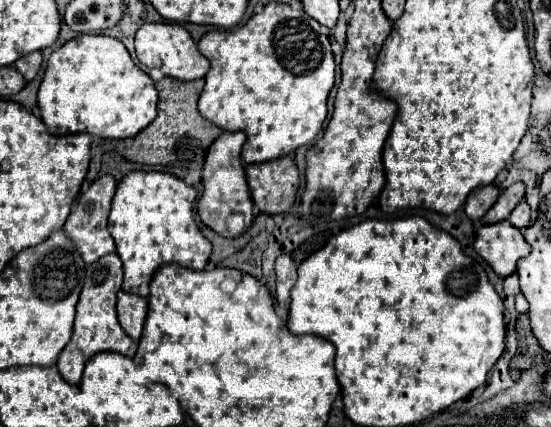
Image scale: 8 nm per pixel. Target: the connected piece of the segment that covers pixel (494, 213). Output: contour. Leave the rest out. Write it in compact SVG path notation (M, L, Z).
M516 182L510 188L506 188L500 194L500 198L496 200L496 204L488 210L488 214L484 214L482 224L496 224L500 220L506 220L510 216L510 212L516 208L516 204L524 200L524 192L526 192L526 188L522 182Z

